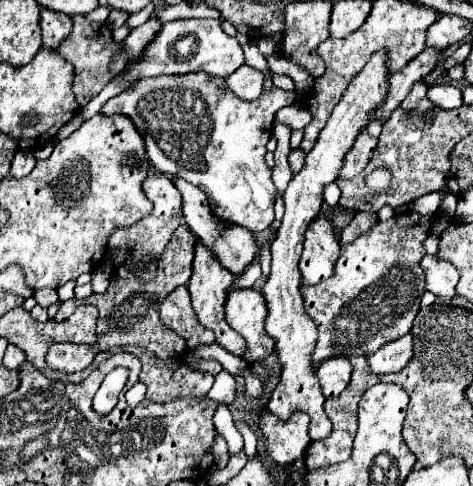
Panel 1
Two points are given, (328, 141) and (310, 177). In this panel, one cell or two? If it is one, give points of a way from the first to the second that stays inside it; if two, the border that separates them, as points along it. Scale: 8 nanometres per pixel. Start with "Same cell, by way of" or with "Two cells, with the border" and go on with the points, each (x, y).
Same cell, by way of (324, 162)

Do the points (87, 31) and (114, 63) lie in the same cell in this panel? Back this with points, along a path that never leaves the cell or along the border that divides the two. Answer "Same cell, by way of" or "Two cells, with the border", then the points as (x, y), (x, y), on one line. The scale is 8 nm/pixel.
Same cell, by way of (115, 57)

